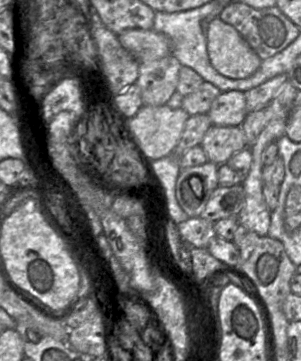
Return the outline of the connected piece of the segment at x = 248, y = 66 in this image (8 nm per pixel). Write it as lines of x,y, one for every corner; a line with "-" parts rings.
219,17
208,25
207,52
212,66
230,79
251,76
262,61
239,32

